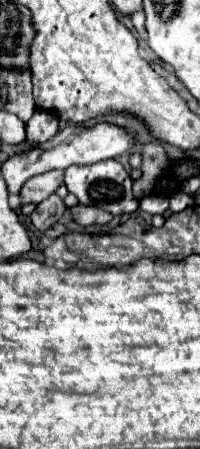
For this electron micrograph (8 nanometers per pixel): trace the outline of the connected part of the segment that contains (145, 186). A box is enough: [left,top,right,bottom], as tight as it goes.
[133,142,165,200]

